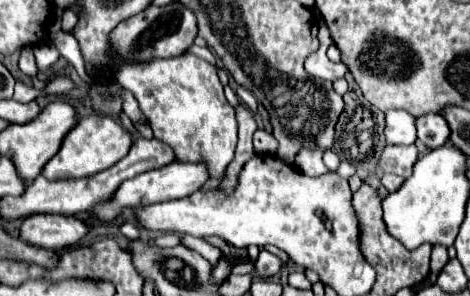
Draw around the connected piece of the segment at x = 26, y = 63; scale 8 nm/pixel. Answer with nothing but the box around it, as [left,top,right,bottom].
[19,48,37,78]

